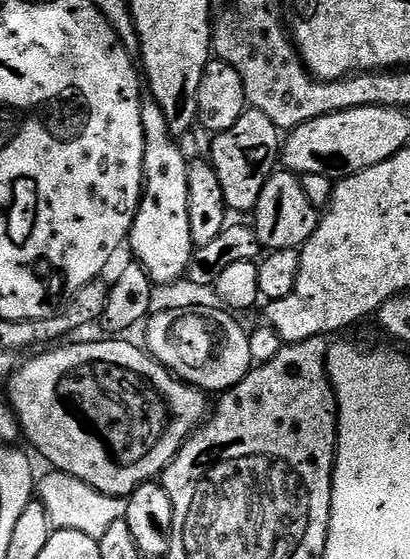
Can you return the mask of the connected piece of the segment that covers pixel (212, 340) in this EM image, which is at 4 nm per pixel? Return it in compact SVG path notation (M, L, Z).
M199 306L156 312L145 325L145 348L156 361L160 361L186 385L202 389L207 395L222 395L241 383L241 379L245 379L245 375L253 368L249 355L248 330L243 330L230 316L234 317L226 308Z

